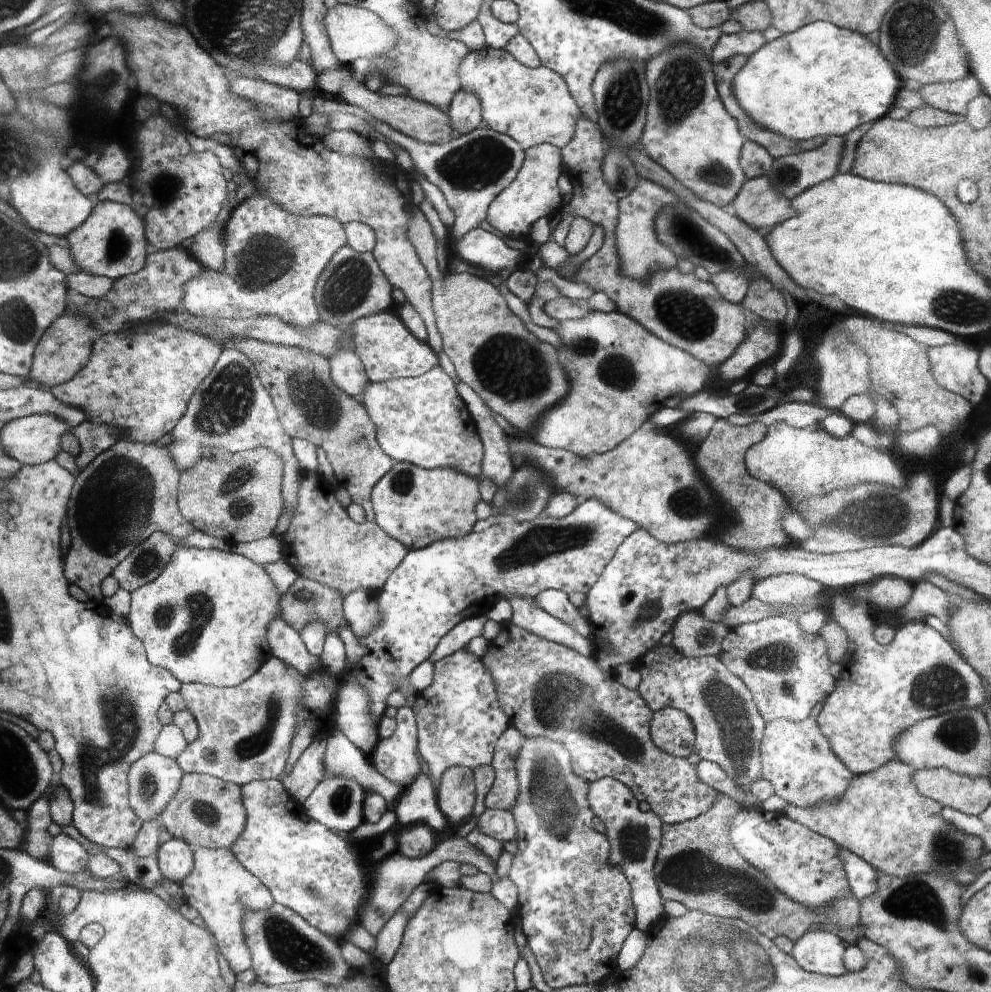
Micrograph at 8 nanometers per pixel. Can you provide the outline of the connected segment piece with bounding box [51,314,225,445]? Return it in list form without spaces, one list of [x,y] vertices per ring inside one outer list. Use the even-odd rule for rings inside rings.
[[[165,314],[164,318],[152,320],[152,322],[148,322],[148,324],[142,324],[138,330],[130,330],[130,332],[122,332],[122,334],[101,334],[100,338],[95,342],[94,353],[92,354],[92,359],[88,362],[88,366],[79,374],[76,374],[76,377],[71,382],[56,386],[56,388],[53,388],[51,391],[60,402],[64,402],[64,404],[72,406],[72,408],[76,407],[80,408],[80,410],[84,410],[88,415],[88,421],[96,424],[109,424],[110,426],[114,426],[114,428],[124,428],[124,430],[130,432],[132,440],[144,444],[158,445],[158,440],[171,434],[176,429],[176,426],[179,426],[179,423],[183,421],[194,399],[194,394],[198,391],[200,384],[212,374],[212,370],[216,368],[216,364],[220,361],[224,350],[225,348],[222,348],[222,344],[218,344],[216,340],[212,340],[212,338],[208,338],[206,335],[202,336],[202,334],[198,334],[198,332],[186,330],[186,328],[182,326],[182,318],[180,315]]]

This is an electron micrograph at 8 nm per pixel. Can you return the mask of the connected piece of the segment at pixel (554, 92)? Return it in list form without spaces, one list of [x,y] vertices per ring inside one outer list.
[[[486,46],[481,51],[472,51],[471,54],[461,63],[459,78],[461,79],[461,89],[463,91],[471,91],[480,98],[482,108],[481,116],[483,120],[482,126],[488,127],[492,131],[498,131],[501,134],[507,135],[509,138],[514,139],[524,150],[528,150],[531,147],[536,147],[543,143],[549,143],[562,149],[572,142],[572,138],[575,137],[577,123],[581,118],[582,112],[579,110],[579,106],[576,104],[574,96],[571,95],[567,82],[555,71],[549,70],[547,67],[537,67],[536,69],[532,69],[531,67],[523,66],[514,55],[506,50],[506,48],[494,49]]]

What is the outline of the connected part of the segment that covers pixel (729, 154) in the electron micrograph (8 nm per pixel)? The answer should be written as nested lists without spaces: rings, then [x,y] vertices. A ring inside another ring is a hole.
[[[682,41],[648,59],[645,66],[649,104],[638,143],[653,162],[662,166],[677,182],[692,192],[694,197],[723,209],[735,201],[748,180],[742,168],[742,149],[748,141],[739,131],[734,116],[723,105],[714,64],[700,47]]]

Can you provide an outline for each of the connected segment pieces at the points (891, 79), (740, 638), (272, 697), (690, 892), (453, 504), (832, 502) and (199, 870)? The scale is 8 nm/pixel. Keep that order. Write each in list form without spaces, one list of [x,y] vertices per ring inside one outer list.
[[[816,21],[767,42],[750,57],[735,78],[735,96],[755,123],[776,135],[798,141],[816,136],[828,138],[832,134],[845,138],[856,126],[880,120],[890,112],[904,84],[899,73],[868,35],[828,21]]]
[[[779,615],[743,623],[730,629],[722,647],[718,657],[746,684],[766,723],[778,719],[803,721],[816,704],[836,690],[837,679],[830,674],[825,640],[803,631],[794,617]]]
[[[273,656],[253,677],[236,687],[184,683],[181,694],[201,726],[200,738],[190,743],[178,759],[185,774],[214,775],[240,787],[255,780],[276,779],[289,754],[296,708],[304,704],[300,702],[302,690],[290,664]]]
[[[721,796],[719,802],[712,809],[700,817],[678,824],[663,825],[662,846],[658,853],[658,863],[655,866],[657,873],[658,890],[663,901],[677,901],[687,907],[689,912],[699,911],[716,917],[727,917],[742,920],[749,926],[774,941],[778,936],[786,936],[792,943],[798,941],[805,931],[815,923],[838,923],[842,928],[846,924],[854,926],[858,922],[858,900],[852,892],[846,899],[838,899],[826,909],[810,911],[799,903],[794,903],[784,895],[775,885],[772,885],[764,874],[751,866],[742,855],[736,851],[731,842],[731,823],[735,814],[741,809],[741,804],[729,796]]]
[[[396,461],[395,467],[376,482],[371,492],[375,523],[382,527],[392,539],[402,543],[409,553],[430,546],[443,538],[465,537],[478,520],[475,513],[475,506],[481,500],[478,486],[478,478],[466,476],[455,468],[424,469],[408,462]]]
[[[930,470],[910,474],[904,488],[864,483],[836,490],[836,494],[792,498],[787,504],[813,531],[806,540],[800,541],[800,546],[818,554],[845,553],[872,546],[913,548],[927,541],[938,520],[938,494]]]
[[[198,847],[194,850],[196,868],[181,882],[187,905],[197,910],[218,942],[234,972],[251,968],[251,954],[241,929],[241,912],[244,909],[269,909],[275,902],[268,887],[248,869],[244,868],[229,848]]]

